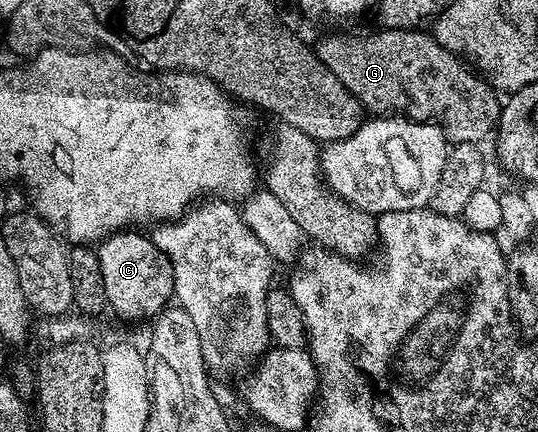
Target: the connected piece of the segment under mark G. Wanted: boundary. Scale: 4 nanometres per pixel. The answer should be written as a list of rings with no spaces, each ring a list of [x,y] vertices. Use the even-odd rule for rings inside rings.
[[[417,28],[378,31],[362,42],[345,34],[329,34],[315,46],[319,60],[335,72],[366,111],[389,112],[394,106],[394,111],[408,112],[414,119],[436,120],[446,127],[453,126],[458,143],[477,144],[480,138],[494,133],[503,106],[497,103],[498,91],[480,73],[472,74],[460,62],[462,59],[437,42],[432,33],[420,34]]]

